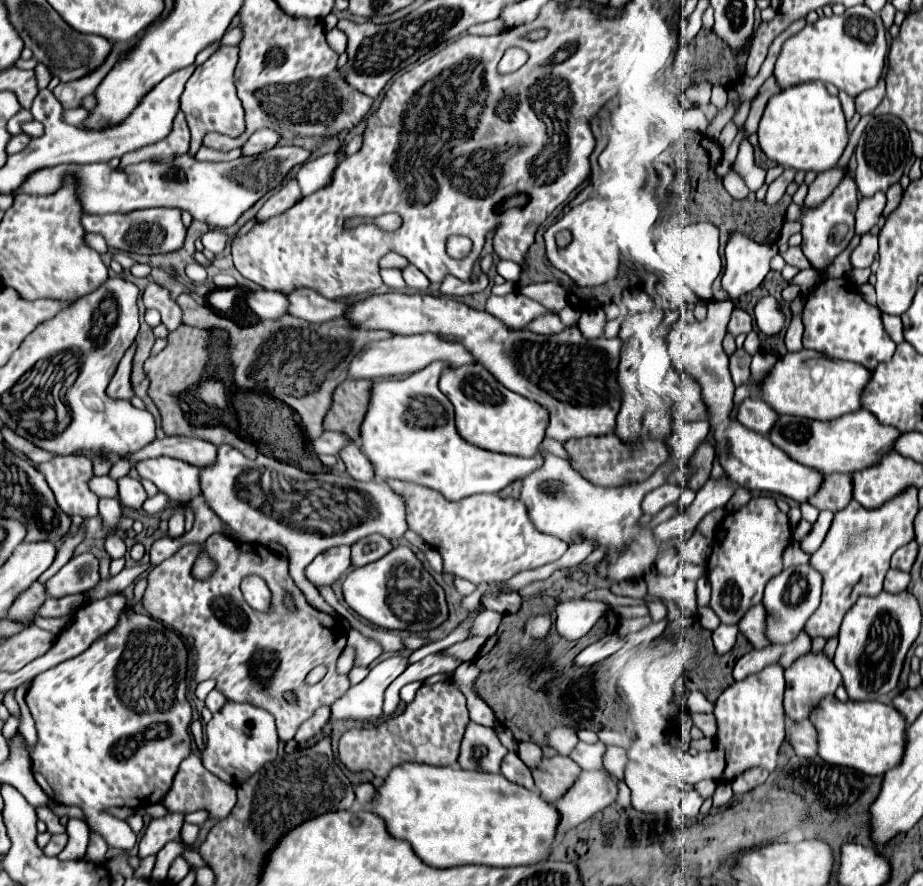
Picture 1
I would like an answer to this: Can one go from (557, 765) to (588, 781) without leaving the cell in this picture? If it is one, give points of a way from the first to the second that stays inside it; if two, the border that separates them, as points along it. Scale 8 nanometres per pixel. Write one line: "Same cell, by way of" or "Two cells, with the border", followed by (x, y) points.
Two cells, with the border (555, 804), (559, 797), (564, 796), (566, 792), (570, 791), (570, 788), (572, 788), (583, 771)

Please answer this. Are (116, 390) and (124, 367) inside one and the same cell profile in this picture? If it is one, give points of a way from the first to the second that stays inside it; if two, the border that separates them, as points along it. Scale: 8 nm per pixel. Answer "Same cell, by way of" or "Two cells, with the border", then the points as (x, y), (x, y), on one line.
Same cell, by way of (113, 389)

